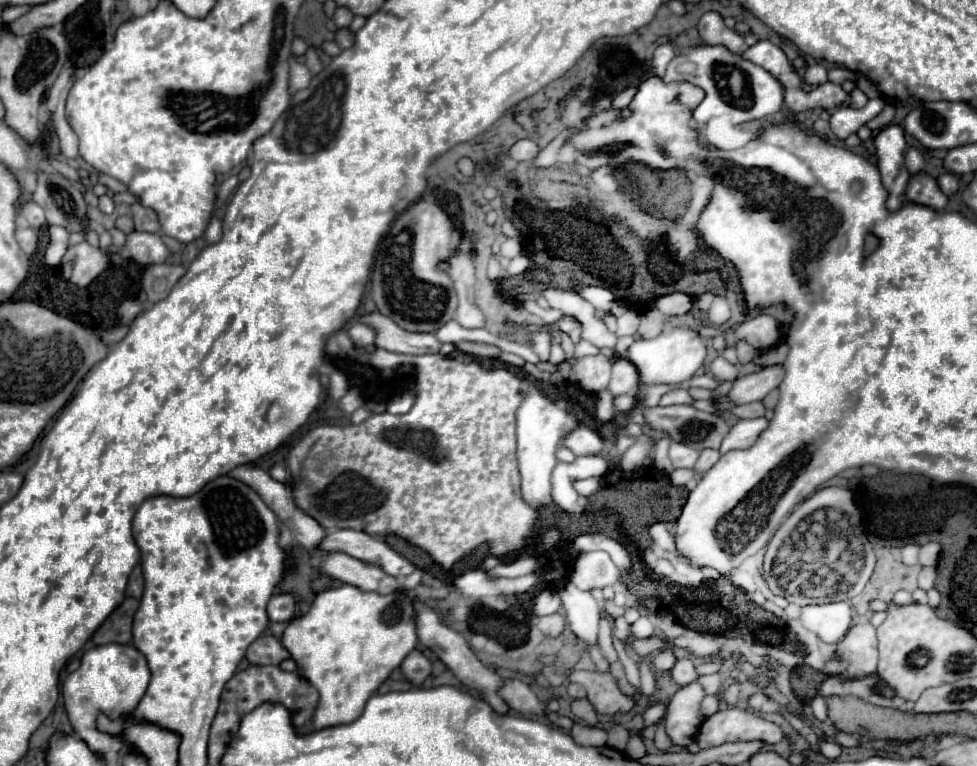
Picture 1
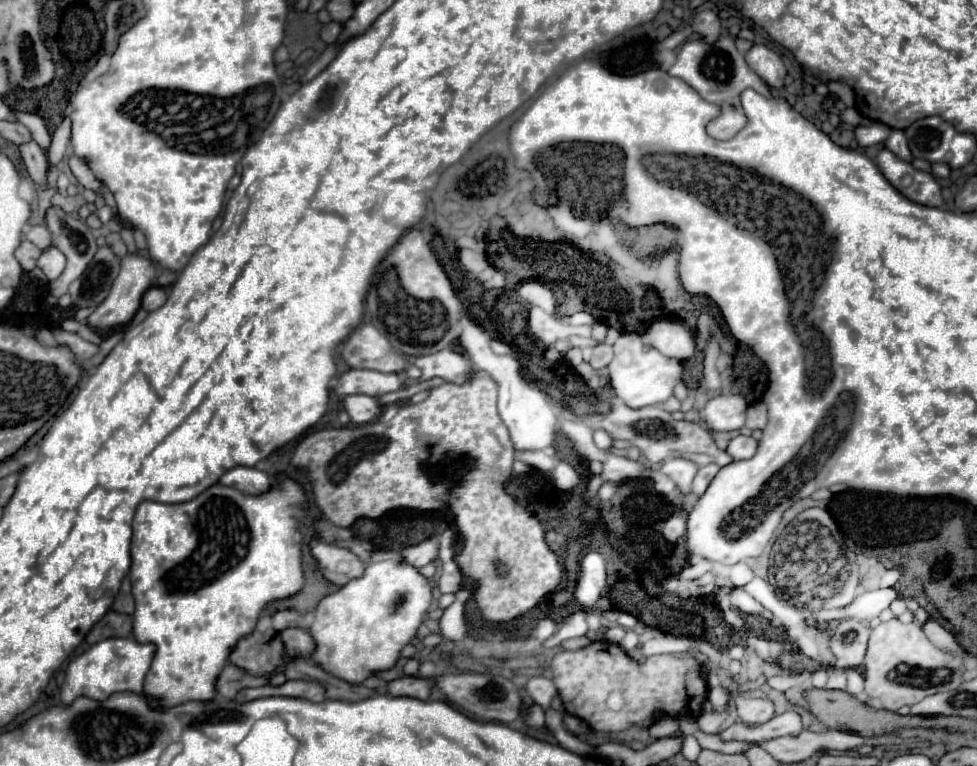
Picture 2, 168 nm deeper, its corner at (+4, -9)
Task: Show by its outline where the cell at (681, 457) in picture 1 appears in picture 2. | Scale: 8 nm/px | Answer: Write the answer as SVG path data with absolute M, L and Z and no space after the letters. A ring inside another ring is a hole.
M669 458L661 464L661 472L665 476L669 476L683 494L687 494L691 490L691 482L693 482L697 470L699 470L699 466L685 458Z

